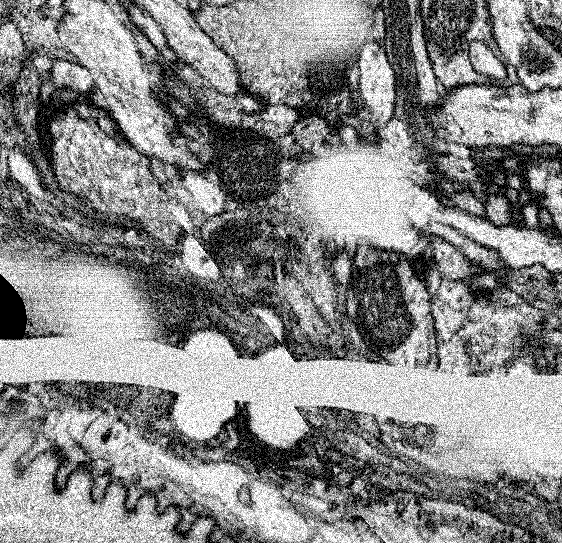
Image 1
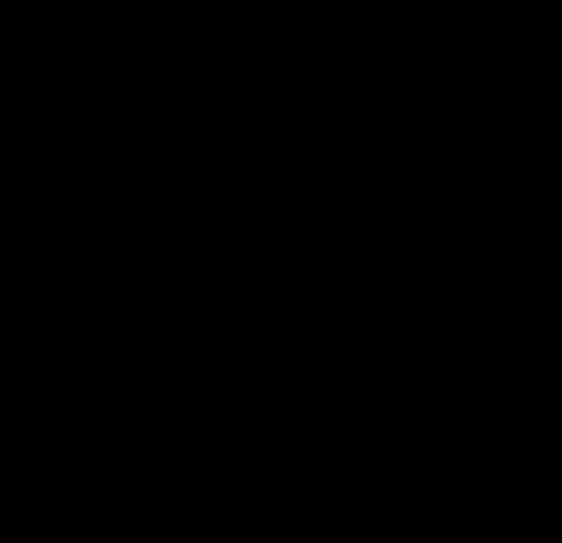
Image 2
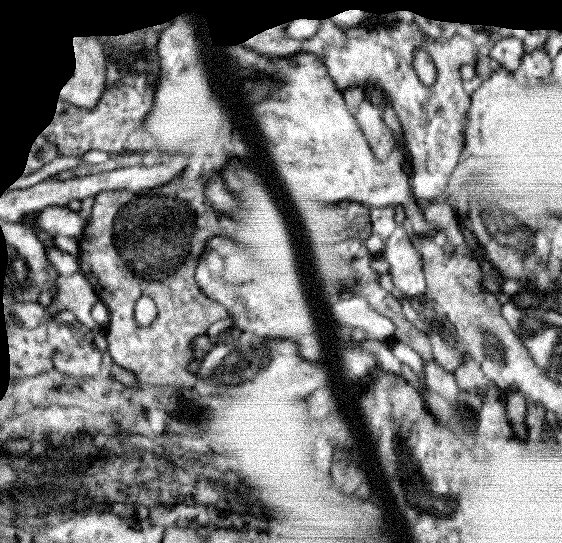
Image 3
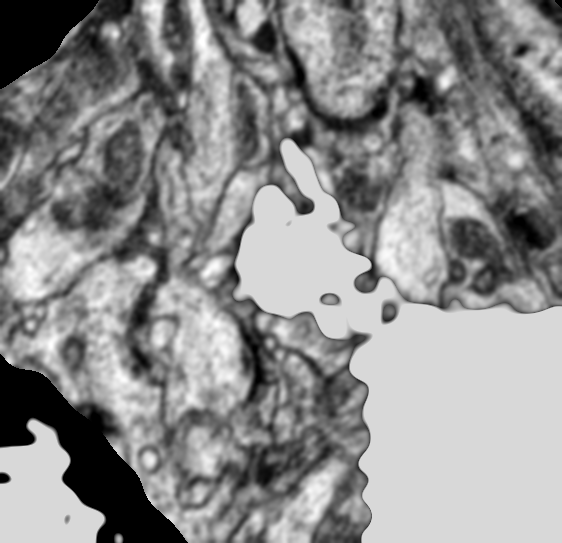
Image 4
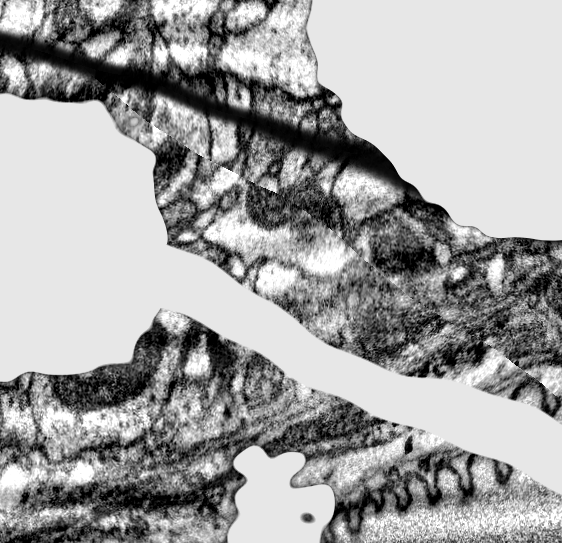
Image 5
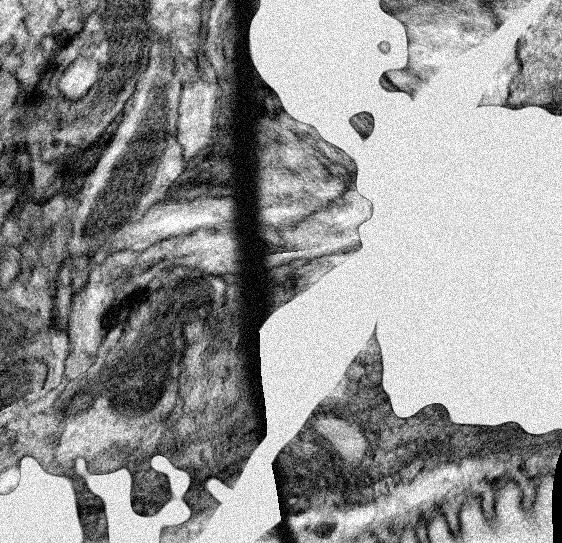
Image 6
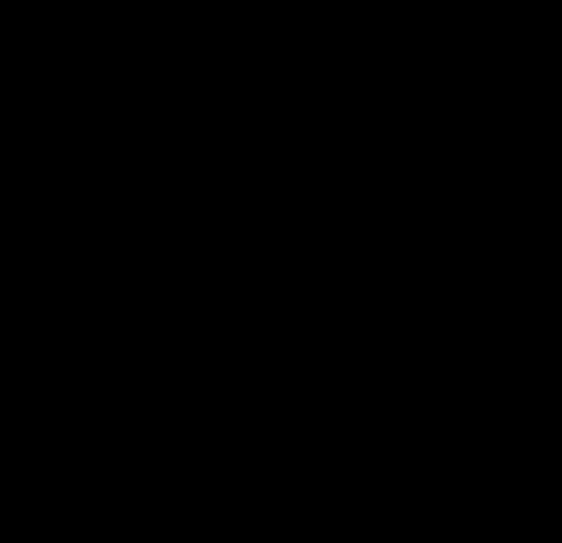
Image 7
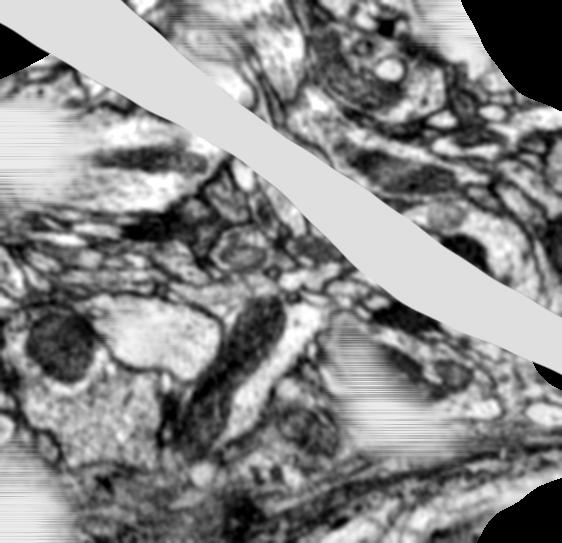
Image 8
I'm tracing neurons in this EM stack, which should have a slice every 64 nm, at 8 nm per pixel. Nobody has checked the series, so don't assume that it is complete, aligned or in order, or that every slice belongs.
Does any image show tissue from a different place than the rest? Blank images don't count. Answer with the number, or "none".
none

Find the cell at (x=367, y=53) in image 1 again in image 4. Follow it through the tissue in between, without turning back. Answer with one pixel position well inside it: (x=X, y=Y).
(x=248, y=191)

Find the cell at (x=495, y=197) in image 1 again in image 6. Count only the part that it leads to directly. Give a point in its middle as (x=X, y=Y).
(x=63, y=287)

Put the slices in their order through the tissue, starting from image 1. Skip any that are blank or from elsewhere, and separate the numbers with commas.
1, 6, 8, 5, 3, 4

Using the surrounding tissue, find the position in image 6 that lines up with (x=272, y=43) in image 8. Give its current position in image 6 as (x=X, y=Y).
(x=180, y=13)

